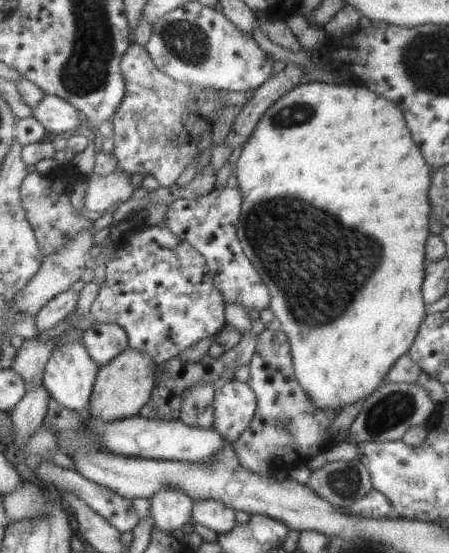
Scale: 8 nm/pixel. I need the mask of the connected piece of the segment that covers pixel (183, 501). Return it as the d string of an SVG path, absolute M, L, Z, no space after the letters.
M167 486L154 492L148 503L150 504L151 516L154 519L154 528L164 533L170 534L171 530L178 530L184 524L192 521L193 501L186 495L186 492L182 492L177 486Z

